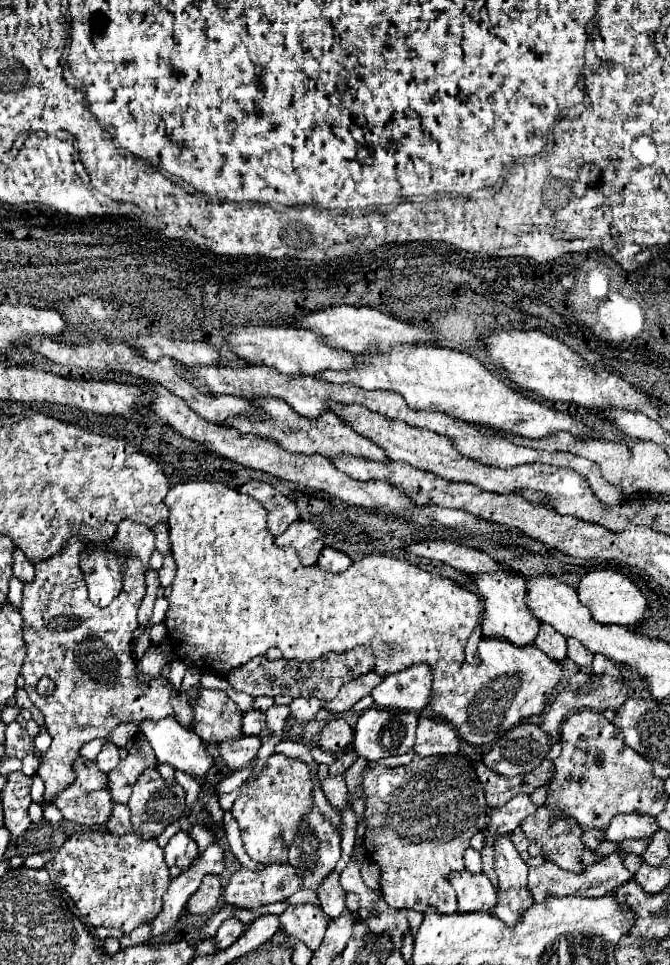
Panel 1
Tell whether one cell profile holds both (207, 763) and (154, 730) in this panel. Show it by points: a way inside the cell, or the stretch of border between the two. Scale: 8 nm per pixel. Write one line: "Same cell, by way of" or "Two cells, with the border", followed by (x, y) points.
Same cell, by way of (183, 747)

